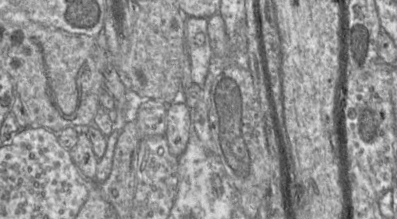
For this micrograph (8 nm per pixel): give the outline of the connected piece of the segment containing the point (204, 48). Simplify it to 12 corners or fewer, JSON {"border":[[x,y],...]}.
{"border":[[186,17],[191,77],[203,86],[214,56],[208,18]]}

